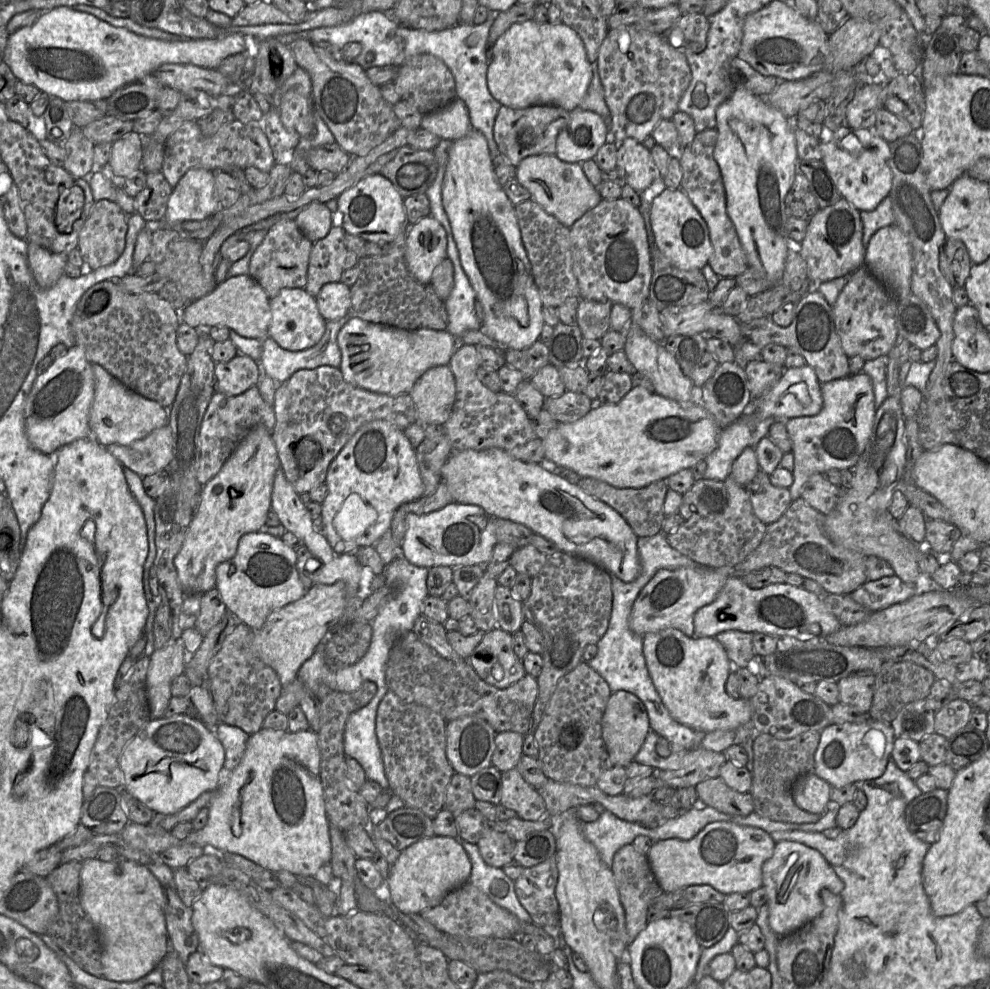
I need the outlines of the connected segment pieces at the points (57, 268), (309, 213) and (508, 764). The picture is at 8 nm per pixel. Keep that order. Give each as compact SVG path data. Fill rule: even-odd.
M28 242L27 262L37 284L47 289L64 274L67 255L54 253L38 244Z
M312 202L295 219L299 229L312 242L326 237L333 226L332 212L326 203Z
M505 731L495 736L495 750L491 763L500 772L515 768L523 755L524 736L517 732Z

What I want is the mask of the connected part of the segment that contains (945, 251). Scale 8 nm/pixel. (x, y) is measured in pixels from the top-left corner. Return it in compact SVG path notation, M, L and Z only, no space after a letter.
M946 239L939 251L939 268L953 288L964 287L971 265L965 245L956 239Z

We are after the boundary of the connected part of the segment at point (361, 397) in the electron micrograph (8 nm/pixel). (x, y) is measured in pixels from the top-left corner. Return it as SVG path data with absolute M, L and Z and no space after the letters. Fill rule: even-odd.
M332 366L295 372L287 381L277 385L273 407L276 423L272 439L280 468L298 494L309 493L325 483L329 465L363 425L374 420L385 420L403 431L417 422L416 407L409 394L389 396L367 391L347 382L340 369ZM304 437L314 439L321 447L320 458L307 471L299 468L295 457L295 449Z

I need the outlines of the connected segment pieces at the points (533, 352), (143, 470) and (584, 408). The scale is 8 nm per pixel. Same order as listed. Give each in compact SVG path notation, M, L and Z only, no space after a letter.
M536 340L522 350L507 349L505 361L507 365L519 370L525 380L529 380L538 370L549 364L547 344Z
M166 424L128 446L104 446L123 465L141 477L166 472L172 460L172 433Z
M565 391L559 397L547 398L543 409L546 409L558 423L572 423L585 416L595 402L584 393Z

